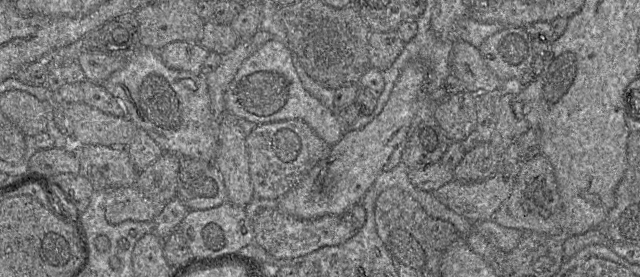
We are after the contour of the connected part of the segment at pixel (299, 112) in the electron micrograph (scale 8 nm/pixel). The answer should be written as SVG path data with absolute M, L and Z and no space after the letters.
M269 40L240 66L225 94L226 111L256 124L299 119L307 123L330 146L340 141L343 124L336 115L302 85L291 51L278 40Z

